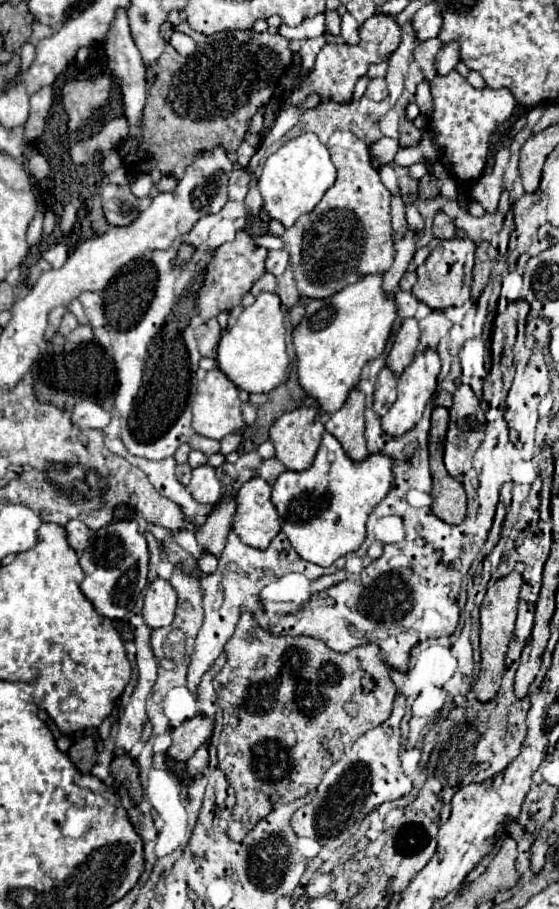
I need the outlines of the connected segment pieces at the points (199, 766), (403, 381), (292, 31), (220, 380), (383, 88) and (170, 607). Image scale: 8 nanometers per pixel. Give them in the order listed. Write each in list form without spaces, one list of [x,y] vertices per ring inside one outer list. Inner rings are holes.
[[[201,746],[189,760],[187,760],[187,774],[195,776],[199,774],[205,766],[209,764],[209,754],[207,754],[207,746]]]
[[[425,350],[425,354],[415,356],[415,360],[399,376],[395,404],[391,406],[391,410],[385,416],[381,416],[381,428],[383,428],[385,434],[389,434],[391,438],[401,438],[407,430],[413,430],[417,426],[417,422],[423,416],[423,410],[425,410],[427,402],[435,394],[439,370],[441,370],[441,362],[439,362],[439,356],[437,356],[435,350]]]
[[[324,13],[317,14],[309,20],[305,20],[303,24],[291,28],[287,24],[281,24],[279,28],[279,34],[287,40],[301,40],[301,38],[317,38],[319,35],[323,35],[325,31],[325,15]]]
[[[219,368],[209,370],[205,380],[201,380],[197,386],[197,396],[193,402],[193,430],[205,438],[221,440],[223,436],[243,428],[243,426],[245,426],[245,422],[241,418],[239,390]]]
[[[373,78],[365,90],[365,96],[369,96],[375,102],[381,102],[387,96],[387,82],[385,78]]]
[[[161,578],[149,582],[145,590],[145,606],[143,606],[143,620],[149,628],[169,626],[175,616],[177,594],[173,586]]]

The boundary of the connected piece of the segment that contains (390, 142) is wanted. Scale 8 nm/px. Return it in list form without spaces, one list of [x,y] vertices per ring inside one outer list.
[[[379,138],[375,144],[371,144],[371,152],[373,152],[373,156],[377,158],[377,162],[383,166],[383,164],[389,164],[391,160],[393,160],[393,156],[395,156],[395,152],[399,150],[399,144],[397,144],[397,140],[393,140],[393,138]]]

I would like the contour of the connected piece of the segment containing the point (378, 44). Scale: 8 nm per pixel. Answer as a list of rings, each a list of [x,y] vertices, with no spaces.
[[[373,14],[369,20],[365,20],[359,34],[361,34],[361,42],[357,46],[325,44],[321,48],[321,52],[317,54],[317,66],[313,66],[313,72],[301,84],[301,90],[291,94],[293,106],[301,106],[305,102],[303,98],[307,98],[309,94],[319,94],[321,98],[335,102],[335,104],[349,102],[353,96],[353,86],[355,86],[357,78],[367,74],[367,68],[371,64],[387,60],[395,52],[395,48],[399,46],[399,40],[401,40],[401,28],[397,26],[395,18],[385,16],[385,14]]]

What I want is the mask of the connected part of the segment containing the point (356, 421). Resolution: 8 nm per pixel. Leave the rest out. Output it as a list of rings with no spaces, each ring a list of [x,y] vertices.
[[[351,390],[347,394],[345,404],[325,422],[325,430],[339,440],[345,454],[355,462],[361,462],[369,454],[363,436],[365,434],[363,410],[365,410],[365,396],[359,390]]]

